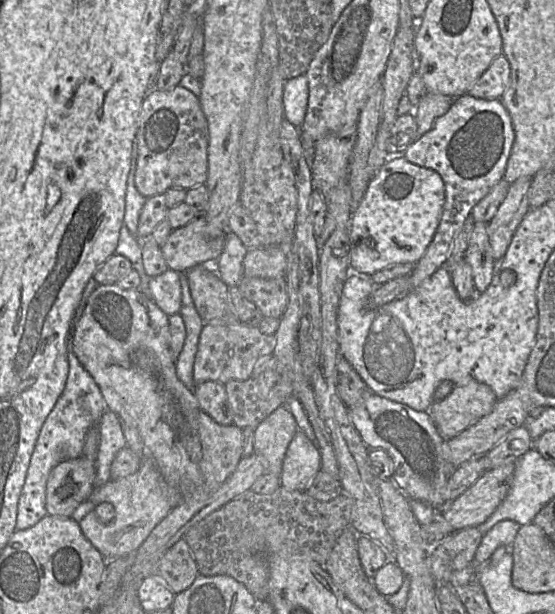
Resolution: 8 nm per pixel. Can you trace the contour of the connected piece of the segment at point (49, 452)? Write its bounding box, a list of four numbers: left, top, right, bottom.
[16,328,107,530]

